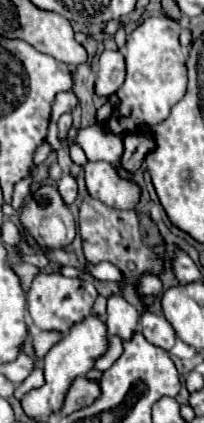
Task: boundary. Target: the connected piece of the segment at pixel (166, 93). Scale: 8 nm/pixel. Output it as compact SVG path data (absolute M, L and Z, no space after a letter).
M148 18L130 36L126 44L126 82L116 92L118 106L106 122L110 134L132 134L168 118L170 108L186 94L188 72L186 56L180 50L180 26L172 18Z

